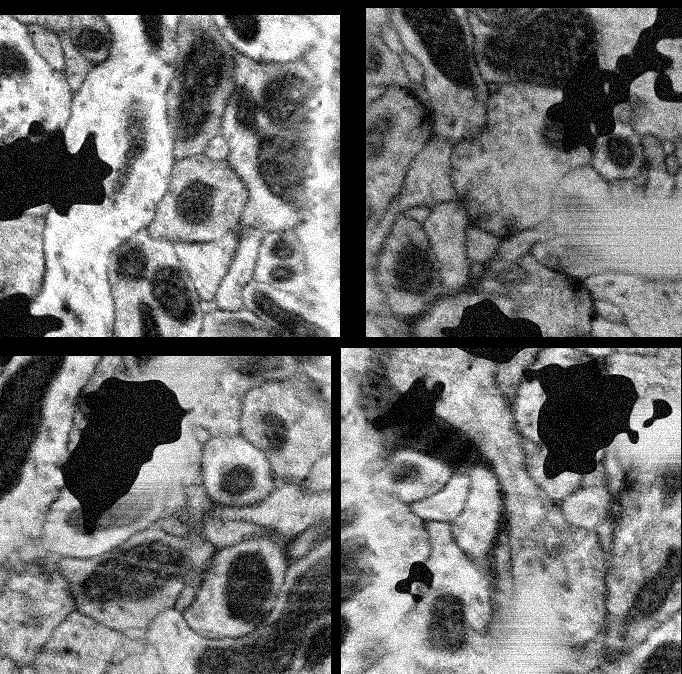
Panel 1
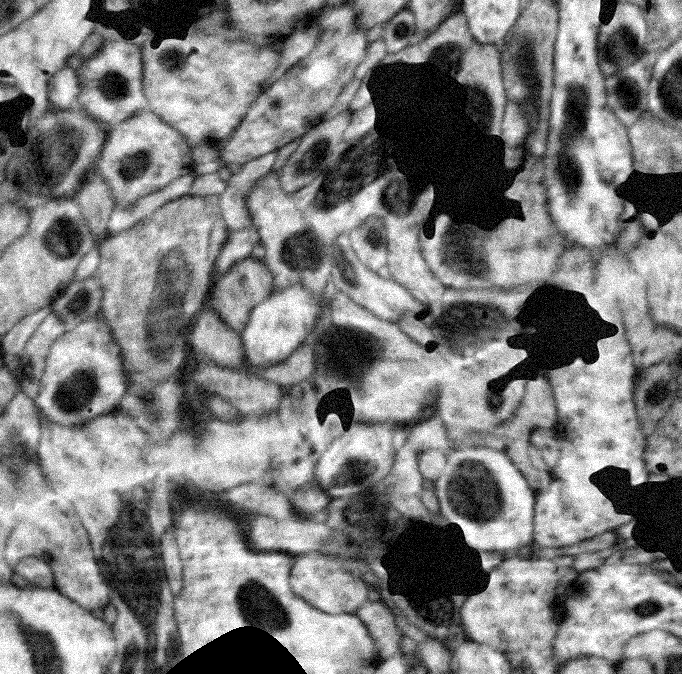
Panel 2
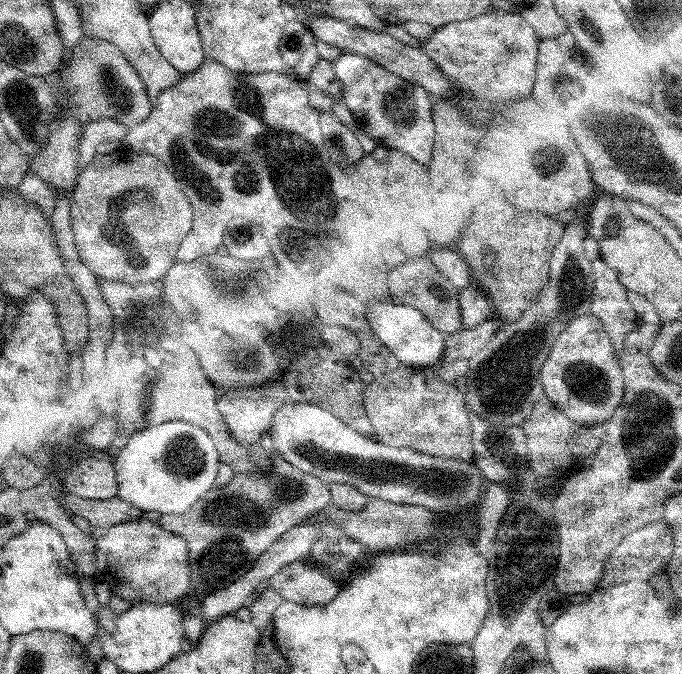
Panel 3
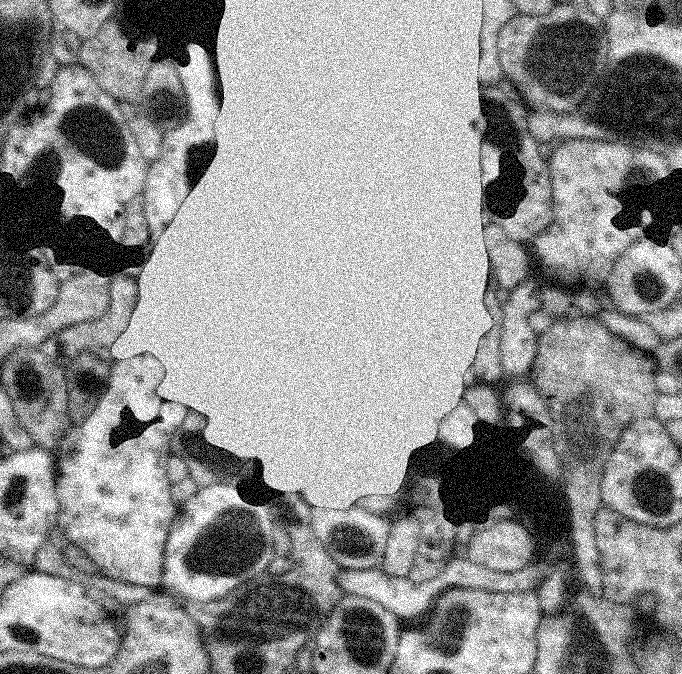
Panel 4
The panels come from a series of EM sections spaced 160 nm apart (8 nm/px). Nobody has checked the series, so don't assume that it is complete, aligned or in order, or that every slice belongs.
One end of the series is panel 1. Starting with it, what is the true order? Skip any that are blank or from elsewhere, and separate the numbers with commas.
1, 4, 2, 3

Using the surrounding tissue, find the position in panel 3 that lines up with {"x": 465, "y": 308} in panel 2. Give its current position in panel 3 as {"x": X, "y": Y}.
{"x": 160, "y": 280}

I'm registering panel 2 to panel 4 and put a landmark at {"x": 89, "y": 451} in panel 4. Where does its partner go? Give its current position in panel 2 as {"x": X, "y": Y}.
{"x": 631, "y": 457}

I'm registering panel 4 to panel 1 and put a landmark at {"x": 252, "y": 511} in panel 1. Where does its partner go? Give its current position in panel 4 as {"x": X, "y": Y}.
{"x": 356, "y": 562}

